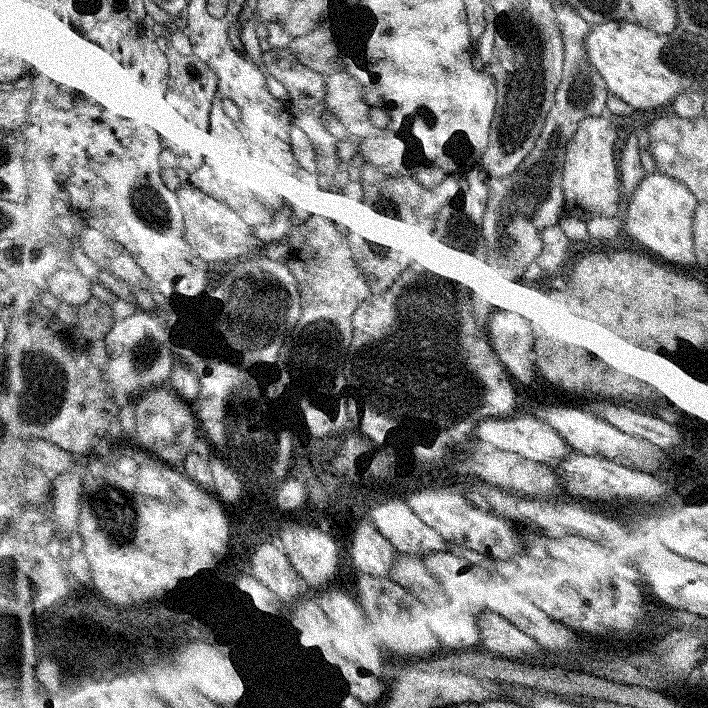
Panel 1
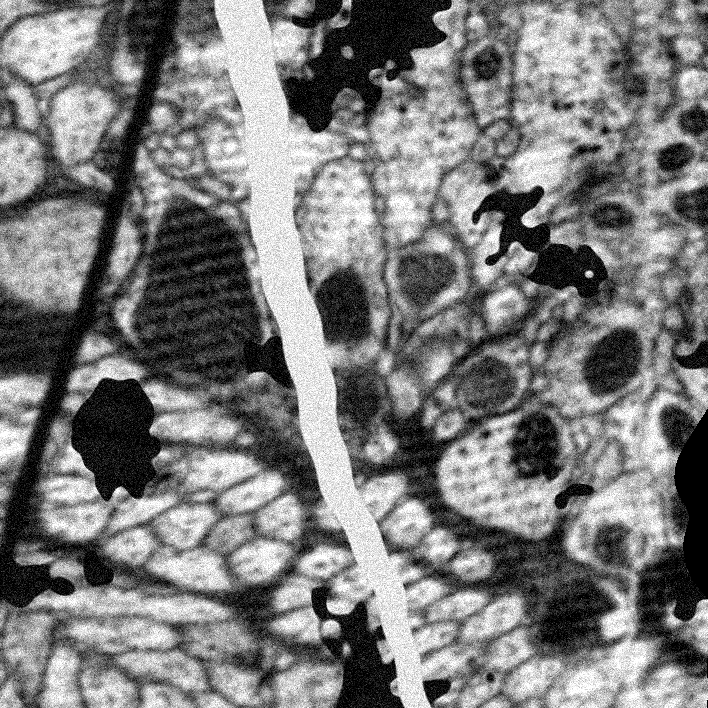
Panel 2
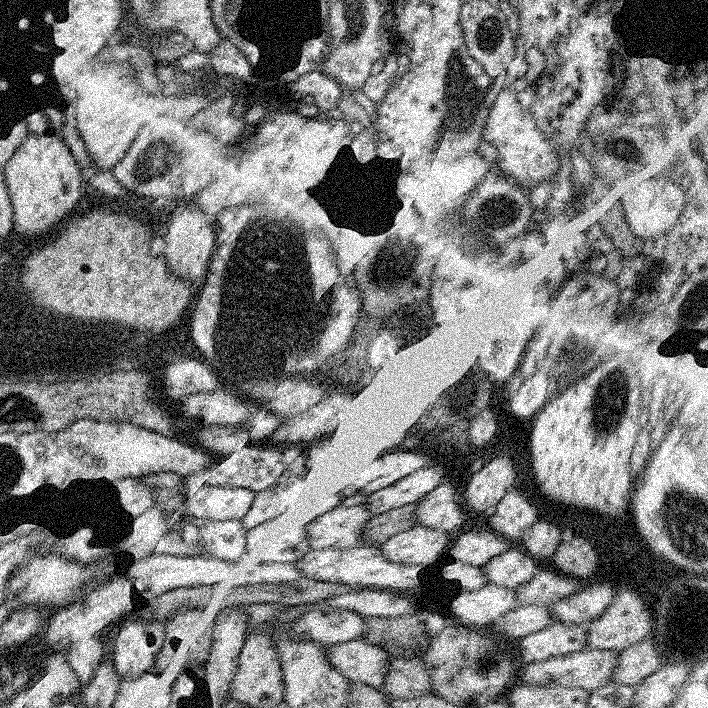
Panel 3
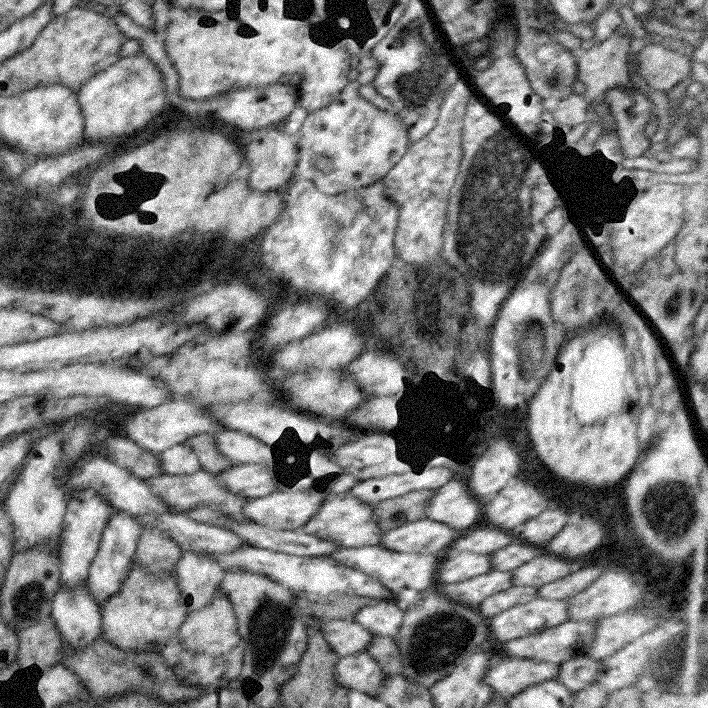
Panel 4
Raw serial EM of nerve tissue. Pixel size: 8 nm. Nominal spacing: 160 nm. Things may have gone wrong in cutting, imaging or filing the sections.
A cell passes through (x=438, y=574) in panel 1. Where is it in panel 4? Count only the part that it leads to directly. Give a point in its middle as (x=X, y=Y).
(x=346, y=523)

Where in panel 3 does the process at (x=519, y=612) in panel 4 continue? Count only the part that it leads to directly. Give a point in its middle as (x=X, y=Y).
(x=564, y=638)

